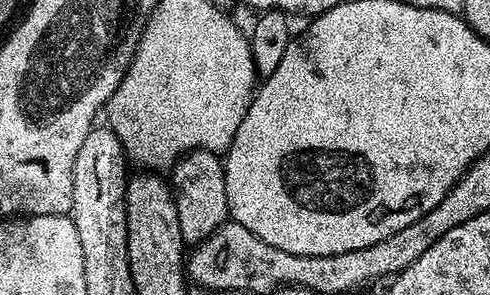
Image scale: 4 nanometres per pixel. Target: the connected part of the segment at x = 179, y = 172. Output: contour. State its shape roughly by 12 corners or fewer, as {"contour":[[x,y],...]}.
{"contour":[[195,148],[172,169],[187,245],[230,215],[226,165]]}

